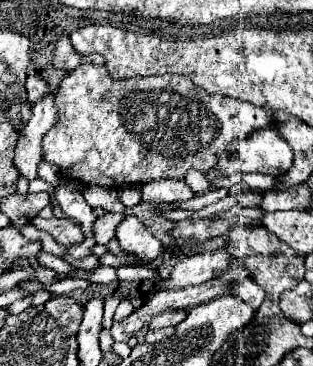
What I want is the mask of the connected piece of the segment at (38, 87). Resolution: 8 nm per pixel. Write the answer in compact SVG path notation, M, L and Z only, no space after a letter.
M27 76L25 88L27 88L27 94L29 94L29 98L27 98L27 100L29 100L31 104L51 94L51 92L49 92L49 86L47 86L47 82L45 82L43 78L37 78L37 76Z

